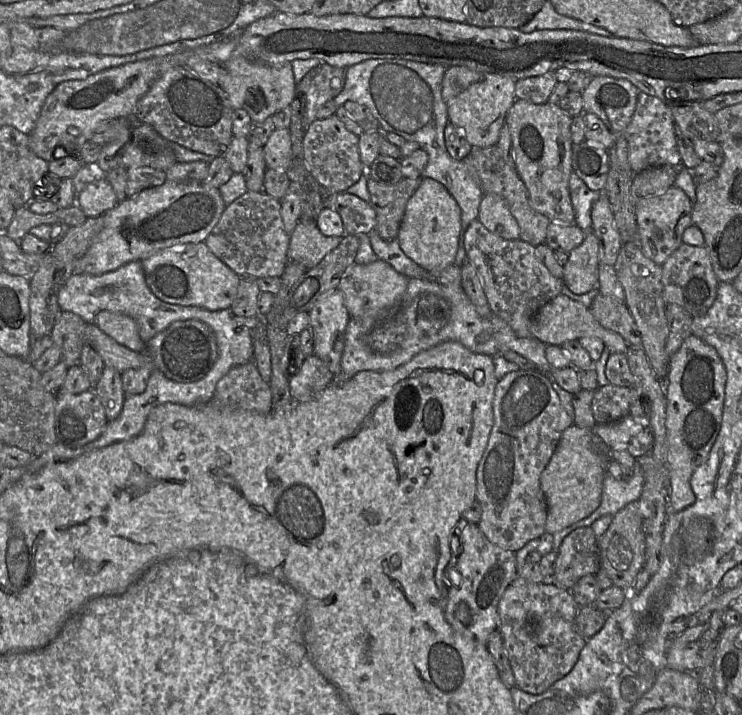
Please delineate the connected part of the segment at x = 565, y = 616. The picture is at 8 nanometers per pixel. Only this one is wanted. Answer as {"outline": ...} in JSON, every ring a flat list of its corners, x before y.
{"outline":[[518,577,504,591,498,603,498,630,503,638,516,685,521,690,530,694,542,694,576,665,587,643,576,630,575,620,579,610,572,592,557,587,553,582,530,583]]}

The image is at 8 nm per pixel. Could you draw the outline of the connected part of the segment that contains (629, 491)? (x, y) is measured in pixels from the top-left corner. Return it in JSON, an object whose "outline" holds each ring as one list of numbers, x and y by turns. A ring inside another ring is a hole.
{"outline":[[637,462,633,468,633,475,630,477,616,479,606,472,599,507,585,519,553,534,553,551,559,552,565,537,575,529,591,526,597,519,604,515,614,516,628,504,639,501,643,487,644,475]]}

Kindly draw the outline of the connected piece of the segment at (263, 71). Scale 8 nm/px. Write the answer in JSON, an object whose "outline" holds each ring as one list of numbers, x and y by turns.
{"outline":[[233,56,224,63,224,67,227,74,222,89,226,92,233,110,247,111,254,125,290,106,295,97,296,82,291,63,275,67,243,56]]}

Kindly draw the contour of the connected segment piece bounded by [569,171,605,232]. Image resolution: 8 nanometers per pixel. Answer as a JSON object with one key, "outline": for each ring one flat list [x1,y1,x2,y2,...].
{"outline":[[575,172,569,177,569,193,575,212,575,222,584,232,592,230,591,210,593,204,605,191,593,191]]}

